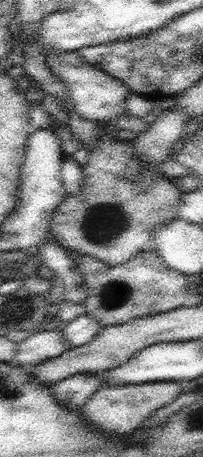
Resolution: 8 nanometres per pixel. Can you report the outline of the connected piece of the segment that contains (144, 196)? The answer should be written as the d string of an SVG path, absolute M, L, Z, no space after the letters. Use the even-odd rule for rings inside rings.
M115 131L103 134L95 147L90 148L90 159L82 166L82 190L77 195L67 196L59 204L49 226L53 240L66 251L97 257L112 267L127 263L151 247L154 233L179 216L178 205L183 195L171 178L163 174L148 187L123 180L127 163L136 157L134 142L117 140L115 135Z

